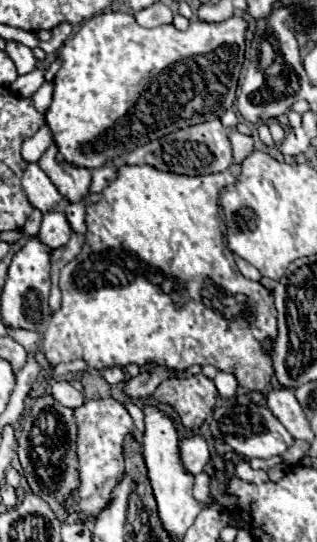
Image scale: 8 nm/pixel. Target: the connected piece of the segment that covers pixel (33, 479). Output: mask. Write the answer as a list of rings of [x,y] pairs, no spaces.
[[[51,394],[39,396],[31,410],[25,414],[21,436],[19,436],[19,460],[25,470],[29,488],[39,494],[57,514],[61,522],[81,522],[79,514],[67,514],[63,510],[65,498],[71,490],[77,488],[77,458],[75,458],[75,422],[73,410],[55,404]]]

